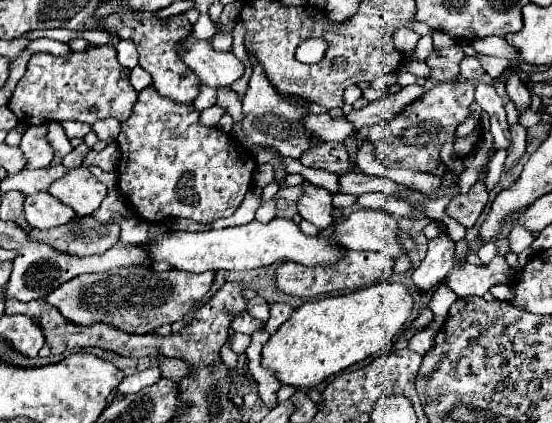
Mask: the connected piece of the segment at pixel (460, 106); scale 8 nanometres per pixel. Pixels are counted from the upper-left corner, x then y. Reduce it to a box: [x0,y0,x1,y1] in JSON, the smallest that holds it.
[359,81,481,171]

